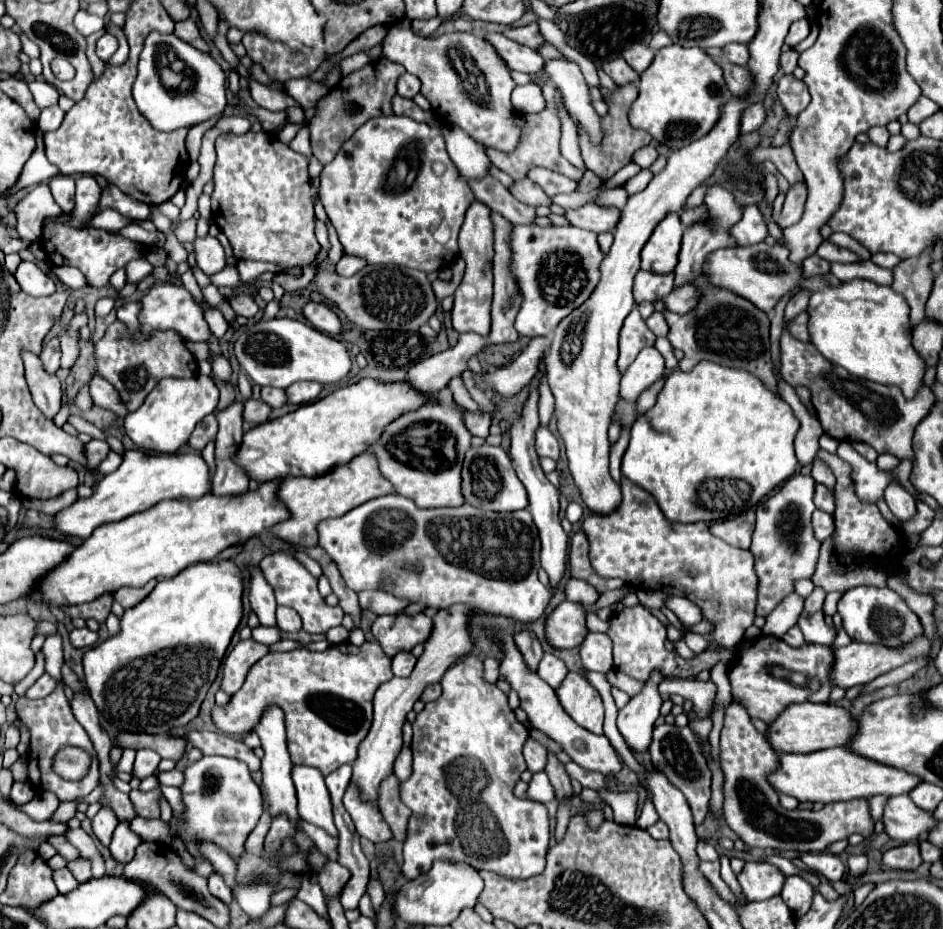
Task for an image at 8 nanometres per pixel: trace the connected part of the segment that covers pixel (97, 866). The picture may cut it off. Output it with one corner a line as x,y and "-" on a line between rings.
68,828
68,830
64,832
64,838
66,838
72,846
76,846
76,848
80,850
82,858
90,860
90,864
92,864
92,874
94,874
96,878
104,876
104,860
102,860
102,854
96,850
94,840
92,840
82,828
76,828
76,830
70,830
70,828

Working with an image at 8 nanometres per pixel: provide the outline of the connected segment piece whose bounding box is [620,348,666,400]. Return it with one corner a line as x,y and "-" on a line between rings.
644,348
632,366
626,370
620,386
620,396
626,400
636,400
638,394
664,374
664,358
656,348

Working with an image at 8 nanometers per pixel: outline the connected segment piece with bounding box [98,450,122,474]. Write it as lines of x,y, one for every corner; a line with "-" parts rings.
112,450
112,452
106,456
106,460
98,466
98,470
100,470
100,474
110,474
112,470
116,470
116,468
120,466
120,462
122,462
122,456

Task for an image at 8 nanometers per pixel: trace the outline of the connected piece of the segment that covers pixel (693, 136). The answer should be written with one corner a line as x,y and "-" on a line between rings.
672,44
658,50
650,68
640,74
638,98
630,106
628,120
632,128
648,132
654,144
662,144
666,150
682,148
712,130
720,118
720,106
730,98
720,66
704,50

